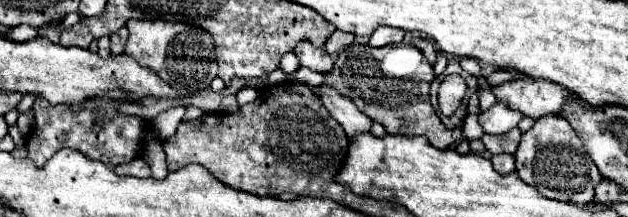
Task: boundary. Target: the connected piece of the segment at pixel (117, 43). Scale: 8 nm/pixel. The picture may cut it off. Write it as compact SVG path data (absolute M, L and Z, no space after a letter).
M121 27L117 33L111 35L111 53L113 53L113 55L123 53L125 41L127 41L127 27Z

